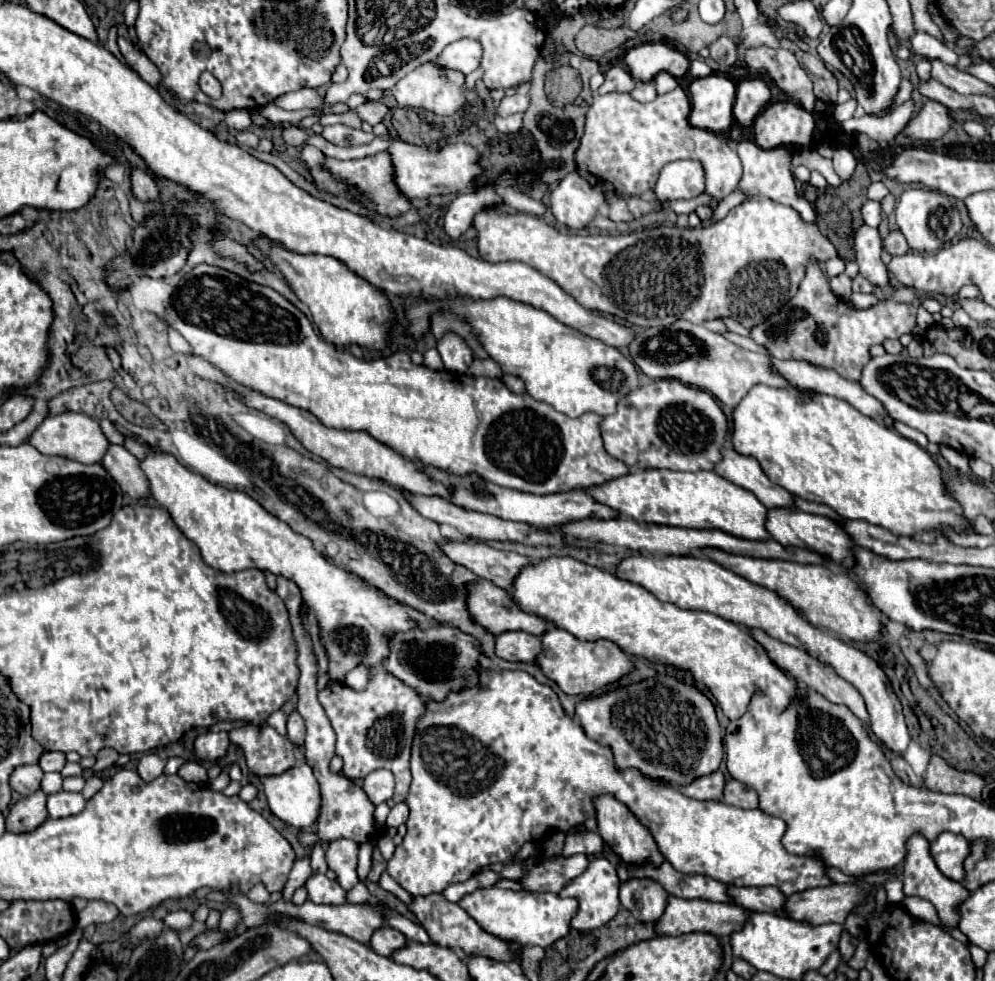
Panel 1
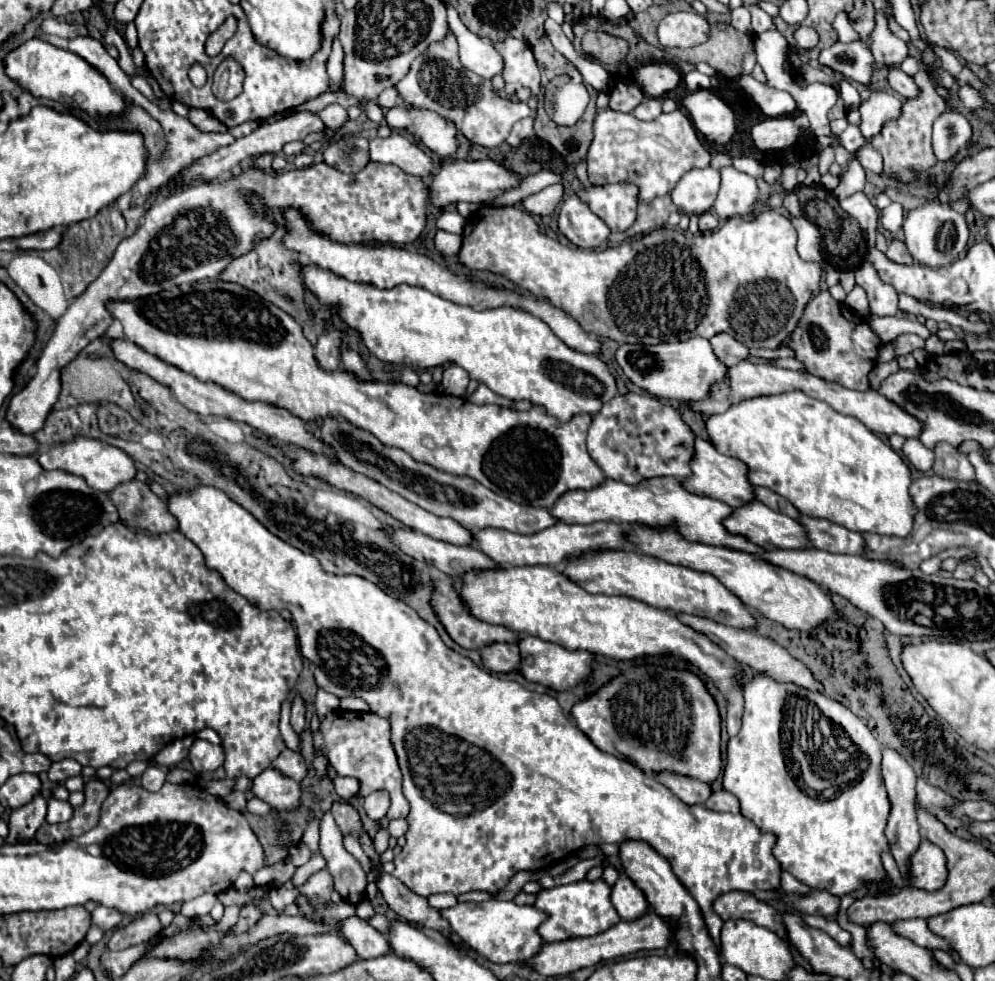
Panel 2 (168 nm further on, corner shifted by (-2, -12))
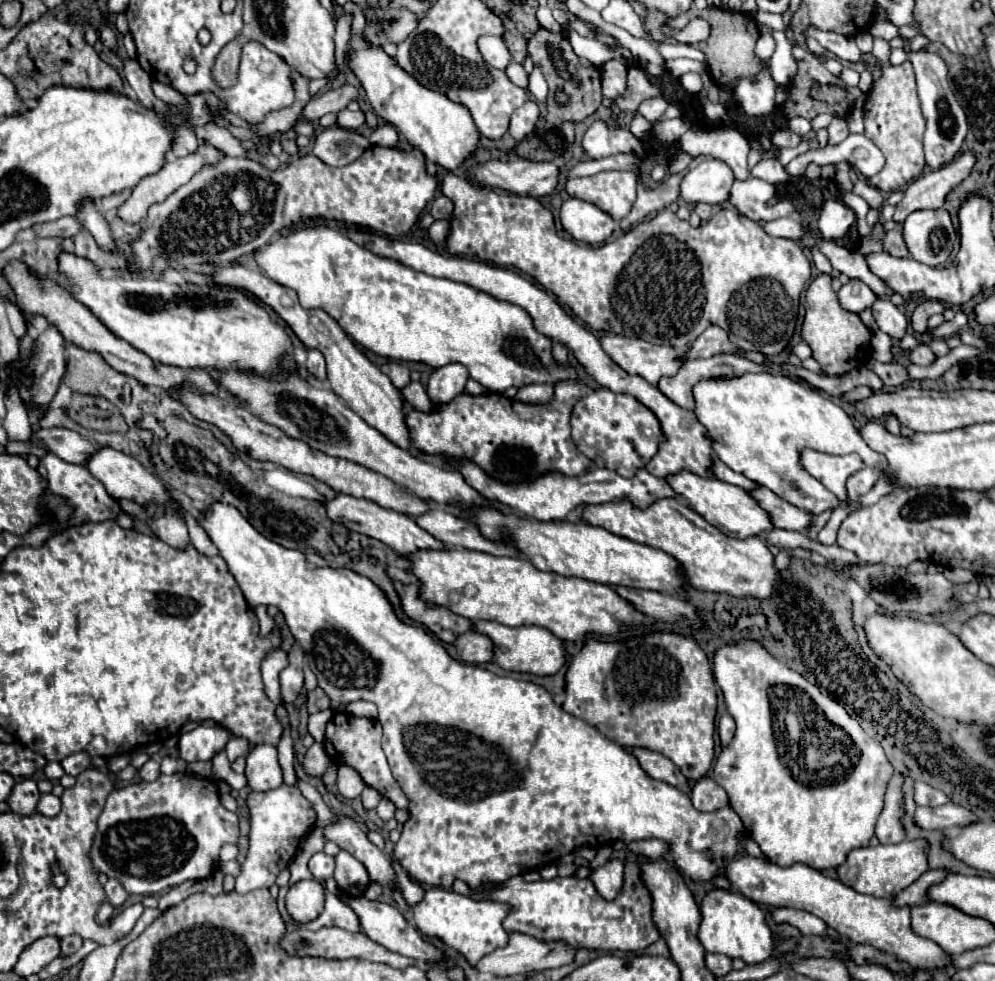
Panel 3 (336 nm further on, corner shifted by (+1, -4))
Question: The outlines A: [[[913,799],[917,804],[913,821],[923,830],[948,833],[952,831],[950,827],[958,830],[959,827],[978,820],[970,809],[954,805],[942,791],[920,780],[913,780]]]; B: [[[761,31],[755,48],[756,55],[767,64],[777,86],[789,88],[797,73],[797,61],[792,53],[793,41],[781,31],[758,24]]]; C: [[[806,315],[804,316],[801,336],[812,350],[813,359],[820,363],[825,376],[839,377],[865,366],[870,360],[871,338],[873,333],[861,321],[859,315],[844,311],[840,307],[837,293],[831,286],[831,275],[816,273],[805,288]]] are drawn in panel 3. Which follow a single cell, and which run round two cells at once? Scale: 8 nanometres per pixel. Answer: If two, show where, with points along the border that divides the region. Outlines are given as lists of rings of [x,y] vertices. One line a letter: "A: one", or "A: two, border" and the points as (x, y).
A: two, border (950, 802), (937, 806), (917, 806)
B: two, border (761, 32), (767, 32), (775, 41), (775, 48), (767, 63)
C: one

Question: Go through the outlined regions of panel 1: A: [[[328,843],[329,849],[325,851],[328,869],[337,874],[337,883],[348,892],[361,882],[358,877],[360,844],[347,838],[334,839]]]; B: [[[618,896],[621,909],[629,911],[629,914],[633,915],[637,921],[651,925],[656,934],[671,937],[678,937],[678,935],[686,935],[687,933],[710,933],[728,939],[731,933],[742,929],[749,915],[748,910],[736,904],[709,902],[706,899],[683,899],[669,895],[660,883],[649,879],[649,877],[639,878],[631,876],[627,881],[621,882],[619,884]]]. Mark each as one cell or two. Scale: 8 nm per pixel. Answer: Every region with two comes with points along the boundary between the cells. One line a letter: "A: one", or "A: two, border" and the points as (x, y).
A: one
B: two, border (669, 895), (664, 909), (650, 924)

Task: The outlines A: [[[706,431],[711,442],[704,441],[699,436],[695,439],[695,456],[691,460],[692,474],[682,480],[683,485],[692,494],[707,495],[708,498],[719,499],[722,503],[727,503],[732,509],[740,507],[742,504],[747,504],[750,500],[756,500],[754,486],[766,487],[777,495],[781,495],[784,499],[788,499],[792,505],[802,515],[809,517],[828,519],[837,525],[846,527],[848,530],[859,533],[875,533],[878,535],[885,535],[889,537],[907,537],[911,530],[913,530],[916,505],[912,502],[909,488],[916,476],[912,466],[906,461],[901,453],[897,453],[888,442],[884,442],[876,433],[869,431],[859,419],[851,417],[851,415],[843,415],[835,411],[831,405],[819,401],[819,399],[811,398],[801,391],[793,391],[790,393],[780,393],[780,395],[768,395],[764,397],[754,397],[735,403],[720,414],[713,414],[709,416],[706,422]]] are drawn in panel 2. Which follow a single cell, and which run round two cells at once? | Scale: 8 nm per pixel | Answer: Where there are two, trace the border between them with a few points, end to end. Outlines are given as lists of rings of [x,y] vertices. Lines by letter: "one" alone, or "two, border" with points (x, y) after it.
A: two, border (710, 443), (724, 454), (738, 458), (746, 466), (748, 481), (753, 486)

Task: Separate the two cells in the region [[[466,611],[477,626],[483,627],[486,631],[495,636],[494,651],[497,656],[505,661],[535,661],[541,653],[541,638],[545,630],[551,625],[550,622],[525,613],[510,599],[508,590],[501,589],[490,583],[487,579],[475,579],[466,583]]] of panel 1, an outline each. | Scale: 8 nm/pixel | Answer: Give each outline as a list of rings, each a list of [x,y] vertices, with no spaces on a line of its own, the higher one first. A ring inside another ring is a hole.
[[[487,579],[471,580],[466,583],[466,586],[466,611],[469,611],[470,618],[477,623],[477,626],[483,627],[494,636],[499,636],[501,633],[506,633],[506,631],[525,631],[525,633],[530,635],[541,636],[551,625],[550,622],[537,617],[537,615],[521,611],[510,599],[508,590],[497,587],[497,585],[487,581]]]
[[[506,631],[494,639],[494,651],[505,661],[535,661],[541,650],[540,636],[525,631]]]

